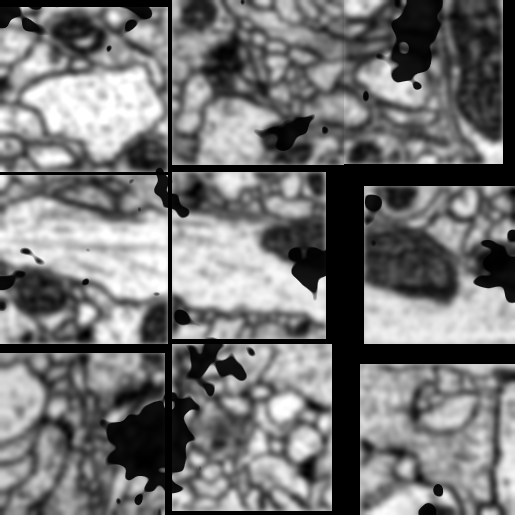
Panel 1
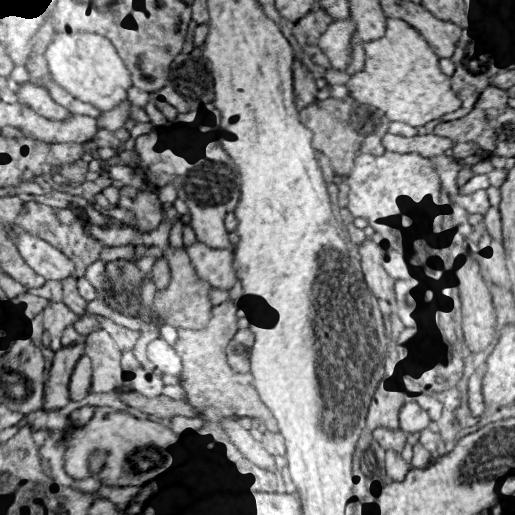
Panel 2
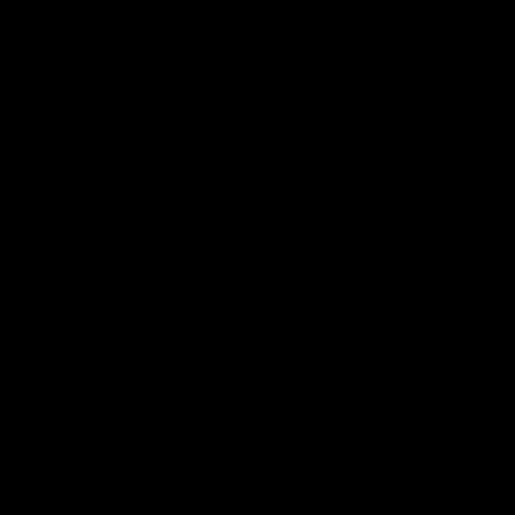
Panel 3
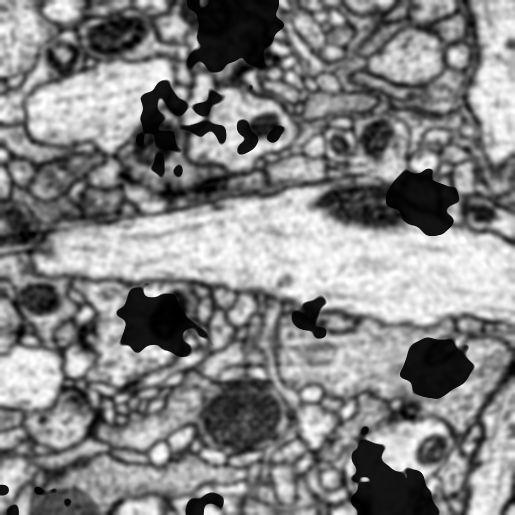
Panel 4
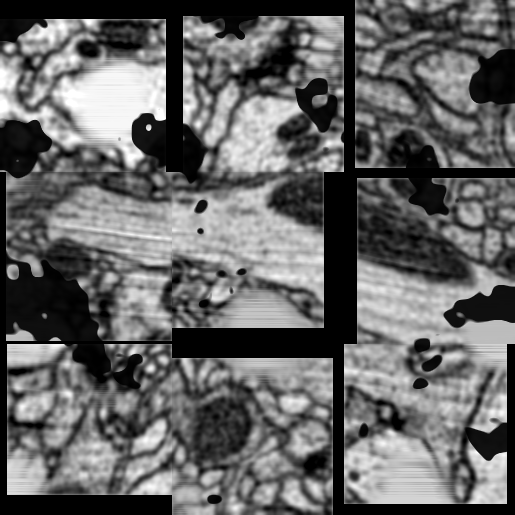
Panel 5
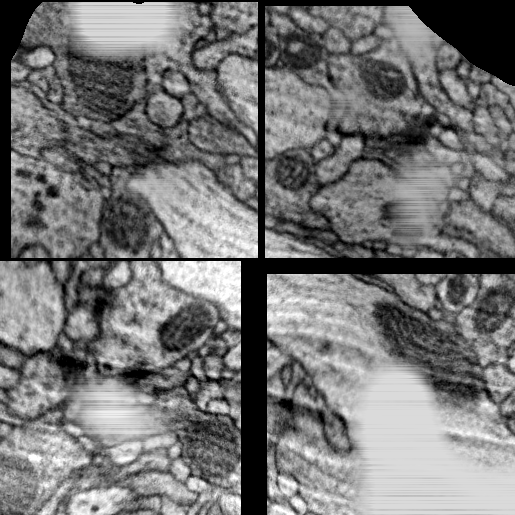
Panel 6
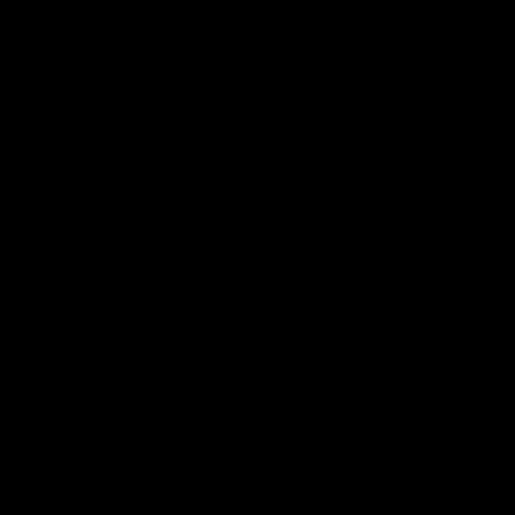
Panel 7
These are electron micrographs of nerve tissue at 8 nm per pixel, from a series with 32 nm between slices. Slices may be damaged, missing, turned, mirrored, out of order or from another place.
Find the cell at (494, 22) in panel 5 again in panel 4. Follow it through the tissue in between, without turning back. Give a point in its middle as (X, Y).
(433, 0)

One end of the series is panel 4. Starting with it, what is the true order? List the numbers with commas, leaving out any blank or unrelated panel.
4, 6, 5, 1, 2

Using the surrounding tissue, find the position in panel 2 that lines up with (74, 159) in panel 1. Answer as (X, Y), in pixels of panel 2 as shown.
(343, 68)

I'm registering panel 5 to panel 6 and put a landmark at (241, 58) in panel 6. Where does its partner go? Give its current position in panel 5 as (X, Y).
(68, 78)

